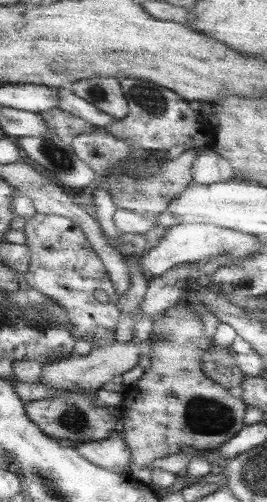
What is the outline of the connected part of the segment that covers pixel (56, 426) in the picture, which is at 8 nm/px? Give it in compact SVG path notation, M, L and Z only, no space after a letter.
M63 393L57 398L43 399L32 401L25 404L29 418L41 427L49 438L66 439L73 441L78 446L86 442L99 442L109 439L115 433L115 429L120 428L121 420L111 415L111 413L103 408L97 407L93 403L93 394L79 393Z

